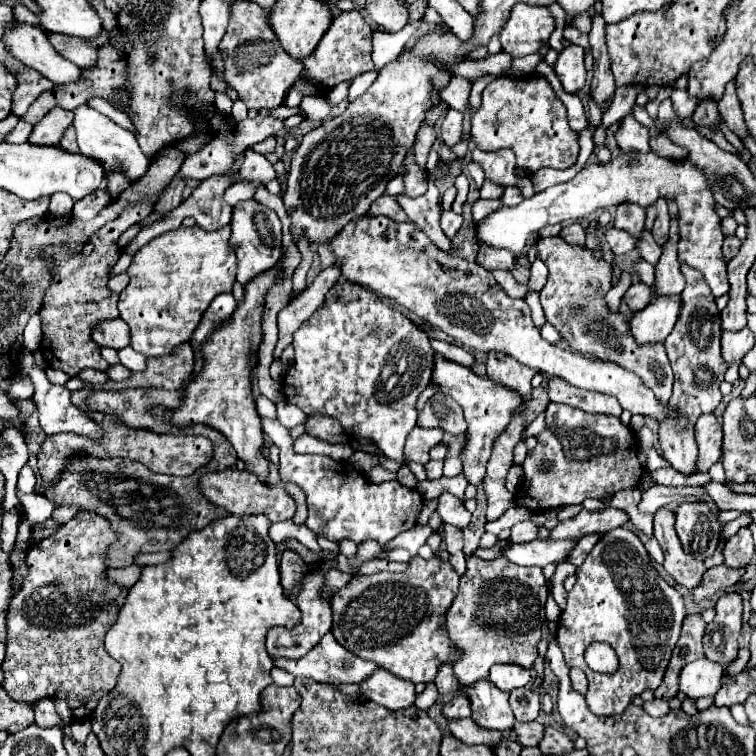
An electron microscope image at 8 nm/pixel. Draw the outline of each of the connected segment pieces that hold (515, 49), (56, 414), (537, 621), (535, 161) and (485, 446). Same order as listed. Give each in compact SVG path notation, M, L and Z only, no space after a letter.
M515 4L509 12L509 20L499 32L501 48L511 58L535 54L547 44L553 28L555 20L545 6Z
M23 349L21 352L21 374L29 376L33 386L35 386L35 394L33 394L33 402L37 406L37 412L39 412L39 422L41 422L41 428L46 435L55 435L58 433L75 433L75 434L87 434L91 438L99 438L103 434L103 430L85 414L81 412L79 408L75 408L69 400L69 390L65 386L55 386L47 380L45 372L41 368L37 368L33 363L32 352L27 349Z
M467 556L467 570L461 576L459 592L447 610L447 634L459 650L459 660L453 664L455 678L461 686L471 686L489 676L493 664L519 664L531 668L537 654L537 644L541 640L541 624L545 620L545 598L547 598L547 580L539 568L523 568L511 564L505 558L483 562L479 558Z
M527 74L521 78L509 78L509 76L499 76L495 78L481 96L481 106L473 112L471 104L467 104L467 114L471 116L471 128L473 136L471 140L477 144L479 150L483 152L493 152L499 148L511 148L517 156L517 168L525 170L529 174L541 170L541 168L571 168L577 162L579 156L579 132L575 132L565 114L563 102L555 96L551 84L539 76L539 74Z
M435 356L435 368L433 368L431 384L439 392L451 396L465 410L467 432L465 432L465 440L463 440L463 446L461 446L461 452L459 452L459 458L463 462L461 474L467 478L469 484L479 486L483 476L485 476L485 464L489 460L493 440L505 430L509 416L519 406L521 398L519 398L517 392L513 392L505 386L499 386L499 384L491 382L489 378L481 378L471 368L457 364L457 362L451 362L443 356Z

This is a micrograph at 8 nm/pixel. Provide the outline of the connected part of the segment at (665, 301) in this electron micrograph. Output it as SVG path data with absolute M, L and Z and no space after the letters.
M661 296L633 314L629 328L639 346L663 342L679 316L679 296Z

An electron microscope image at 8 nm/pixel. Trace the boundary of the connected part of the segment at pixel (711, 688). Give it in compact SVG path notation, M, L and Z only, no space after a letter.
M699 658L691 664L685 664L683 672L679 672L679 690L685 692L689 698L715 696L721 686L721 678L723 668L717 662Z

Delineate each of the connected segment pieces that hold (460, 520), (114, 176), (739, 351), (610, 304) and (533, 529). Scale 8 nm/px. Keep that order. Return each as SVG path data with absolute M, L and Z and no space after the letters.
M449 492L437 496L437 512L443 522L453 524L457 528L465 528L471 520L471 514L465 510L465 506L459 506L459 500Z
M109 172L105 176L107 180L107 192L109 192L109 198L111 198L111 204L117 202L121 198L121 194L131 186L131 180L127 180L123 176L123 172Z
M743 328L739 332L723 332L721 336L721 354L727 366L733 362L739 362L755 344L755 336L749 328Z
M625 272L625 274L621 274L621 276L625 276L625 278L619 278L617 286L605 294L605 302L607 302L607 308L609 308L611 312L619 310L621 298L623 298L623 294L627 292L627 288L631 286L631 274L629 274L629 272Z
M519 522L511 528L511 542L529 542L533 538L537 538L537 526L533 522Z

